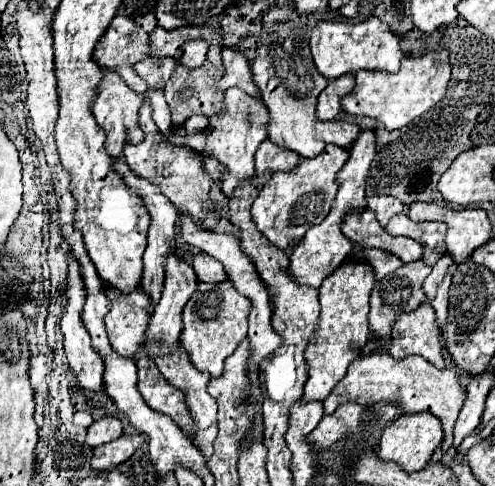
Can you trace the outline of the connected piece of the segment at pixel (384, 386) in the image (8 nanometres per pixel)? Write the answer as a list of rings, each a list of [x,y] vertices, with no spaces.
[[[375,352],[371,356],[357,358],[355,362],[351,362],[351,366],[347,368],[347,374],[335,386],[335,390],[331,390],[331,394],[325,398],[323,406],[325,406],[325,414],[331,414],[331,412],[335,412],[335,408],[339,404],[345,404],[349,400],[357,400],[361,404],[389,400],[389,402],[397,402],[401,406],[403,414],[431,412],[433,416],[437,416],[441,420],[443,430],[445,430],[445,440],[443,440],[445,444],[441,444],[441,450],[443,450],[441,462],[451,466],[457,458],[457,448],[453,446],[453,426],[463,408],[465,396],[467,396],[467,392],[459,384],[459,376],[453,366],[439,370],[433,364],[429,364],[425,358],[419,358],[419,356],[407,356],[407,358],[395,360],[385,352],[383,354]]]

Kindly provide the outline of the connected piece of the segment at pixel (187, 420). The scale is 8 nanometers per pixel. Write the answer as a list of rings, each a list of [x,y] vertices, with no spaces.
[[[141,356],[137,360],[137,374],[139,374],[137,388],[139,388],[141,396],[145,398],[147,406],[151,406],[157,412],[171,416],[173,422],[191,438],[193,426],[191,426],[191,416],[185,410],[187,408],[185,406],[185,394],[181,390],[173,388],[163,378],[163,374],[155,366],[155,362],[147,356]]]

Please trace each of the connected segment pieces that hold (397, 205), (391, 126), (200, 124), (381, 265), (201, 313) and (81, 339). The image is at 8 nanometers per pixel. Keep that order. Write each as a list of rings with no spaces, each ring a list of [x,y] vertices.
[[[369,196],[367,198],[367,208],[377,214],[377,220],[379,220],[381,226],[387,226],[391,216],[401,214],[405,210],[405,206],[393,196]]]
[[[449,50],[429,52],[419,58],[405,58],[397,74],[381,72],[381,70],[359,70],[355,72],[357,84],[351,94],[347,94],[341,104],[347,114],[369,116],[387,126],[387,130],[397,130],[433,108],[447,90],[451,78]]]
[[[193,116],[193,118],[189,118],[189,120],[185,122],[183,128],[187,130],[189,136],[193,136],[193,134],[197,134],[197,132],[203,132],[203,130],[207,128],[207,124],[209,124],[207,118],[203,118],[203,116]]]
[[[367,248],[365,250],[365,260],[375,268],[375,278],[381,280],[387,274],[393,274],[397,268],[403,266],[403,262],[399,262],[399,258],[395,258],[395,254],[389,254],[385,250],[379,248]]]
[[[229,280],[219,284],[199,282],[195,294],[183,308],[183,330],[179,344],[191,356],[191,362],[217,378],[223,372],[225,358],[235,352],[239,342],[247,336],[247,316],[251,310],[251,300],[241,296]]]
[[[69,254],[69,278],[67,278],[67,308],[65,314],[61,318],[61,332],[63,332],[63,348],[65,348],[65,356],[67,356],[67,364],[75,374],[77,386],[85,388],[85,390],[95,390],[95,392],[105,392],[103,386],[103,360],[101,356],[93,350],[91,346],[91,338],[89,332],[85,330],[83,322],[81,322],[81,308],[85,304],[85,290],[83,290],[83,282],[79,276],[79,264],[75,262],[73,254]]]

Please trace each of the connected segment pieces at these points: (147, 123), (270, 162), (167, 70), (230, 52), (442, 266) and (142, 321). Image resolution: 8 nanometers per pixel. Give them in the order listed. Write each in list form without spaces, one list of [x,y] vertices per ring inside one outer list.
[[[143,106],[143,108],[141,108],[139,124],[141,124],[141,128],[143,128],[143,132],[145,132],[145,134],[149,134],[149,132],[157,132],[157,130],[159,130],[159,128],[155,126],[153,118],[151,118],[151,110],[149,110],[149,106]]]
[[[269,138],[261,142],[255,154],[255,170],[257,174],[263,174],[265,170],[277,172],[277,170],[291,170],[299,164],[301,156],[297,156],[293,150],[283,150],[281,146],[275,146]]]
[[[147,56],[143,62],[137,62],[133,66],[133,70],[147,82],[147,86],[163,89],[178,64],[179,61],[170,57],[156,58]]]
[[[235,46],[223,48],[223,66],[225,66],[225,74],[215,84],[219,90],[225,92],[227,88],[237,86],[251,96],[259,96],[259,88],[253,84],[253,78],[251,78],[249,60],[241,54],[241,50],[237,50]]]
[[[445,254],[443,258],[439,258],[439,260],[437,260],[437,264],[433,266],[431,274],[427,276],[427,280],[425,280],[425,284],[423,284],[423,290],[425,290],[427,302],[433,302],[433,298],[435,298],[435,292],[437,292],[439,284],[443,282],[445,274],[449,272],[449,268],[451,268],[453,264],[455,264],[455,262],[453,262],[453,258],[451,258],[449,254]]]
[[[103,284],[113,308],[105,316],[105,330],[113,350],[121,356],[133,358],[143,346],[149,324],[149,298],[141,288],[131,294],[121,294],[117,288]]]

